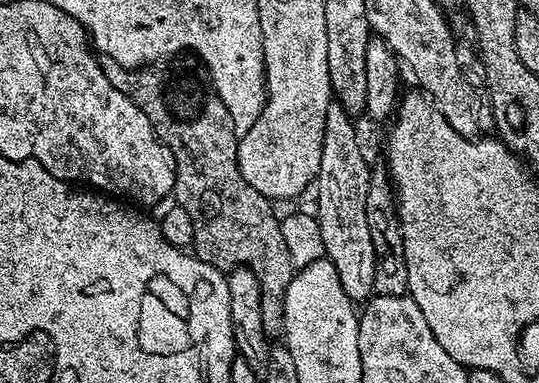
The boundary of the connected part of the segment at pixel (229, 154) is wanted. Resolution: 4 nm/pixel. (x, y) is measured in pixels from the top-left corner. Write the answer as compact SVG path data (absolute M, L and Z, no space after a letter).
M192 55L139 69L128 69L106 56L101 56L99 63L106 79L144 112L160 142L172 152L176 164L174 201L194 222L191 248L195 256L221 271L237 268L236 257L241 257L243 268L254 271L262 291L264 335L279 338L284 331L286 287L290 287L294 266L273 202L254 191L238 171L234 119L212 88L208 70Z

